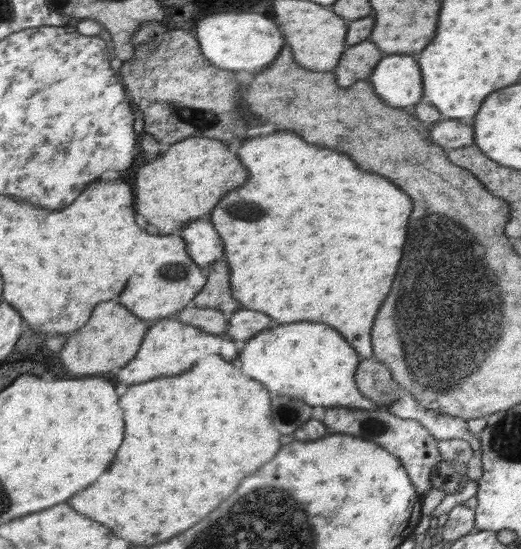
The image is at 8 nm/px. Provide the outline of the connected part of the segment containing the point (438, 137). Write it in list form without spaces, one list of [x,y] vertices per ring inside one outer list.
[[[471,118],[439,120],[429,125],[429,138],[445,150],[473,145],[475,126]]]

